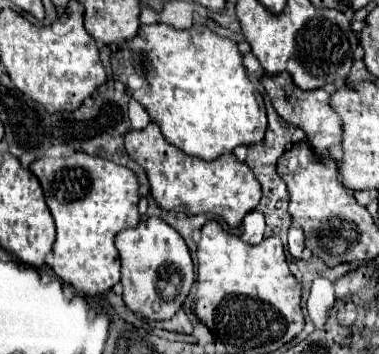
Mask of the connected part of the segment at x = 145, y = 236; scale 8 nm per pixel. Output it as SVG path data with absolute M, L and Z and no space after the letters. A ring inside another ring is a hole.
M148 217L142 219L138 227L120 231L116 235L116 247L122 261L126 307L148 319L170 319L182 307L194 283L192 257L180 233L160 217Z

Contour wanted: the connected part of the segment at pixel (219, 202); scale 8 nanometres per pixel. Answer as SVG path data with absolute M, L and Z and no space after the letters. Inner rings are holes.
M150 123L146 129L130 129L126 133L126 153L142 165L150 181L150 193L154 201L166 211L182 211L188 215L214 213L220 215L228 227L238 227L246 213L256 209L262 191L250 167L234 157L234 153L224 153L214 161L204 161L182 153L178 147L170 145L160 127Z

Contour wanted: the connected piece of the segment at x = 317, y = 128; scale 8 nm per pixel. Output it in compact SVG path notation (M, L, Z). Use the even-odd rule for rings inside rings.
M286 71L278 73L278 75L264 75L262 77L262 85L266 87L266 93L268 93L274 109L278 111L278 115L284 121L294 123L296 127L304 129L308 139L310 139L310 145L316 149L316 153L324 153L332 145L340 145L342 143L342 119L330 107L330 93L326 93L324 89L302 91L302 89L296 87L296 83L292 81L290 73L286 73Z

